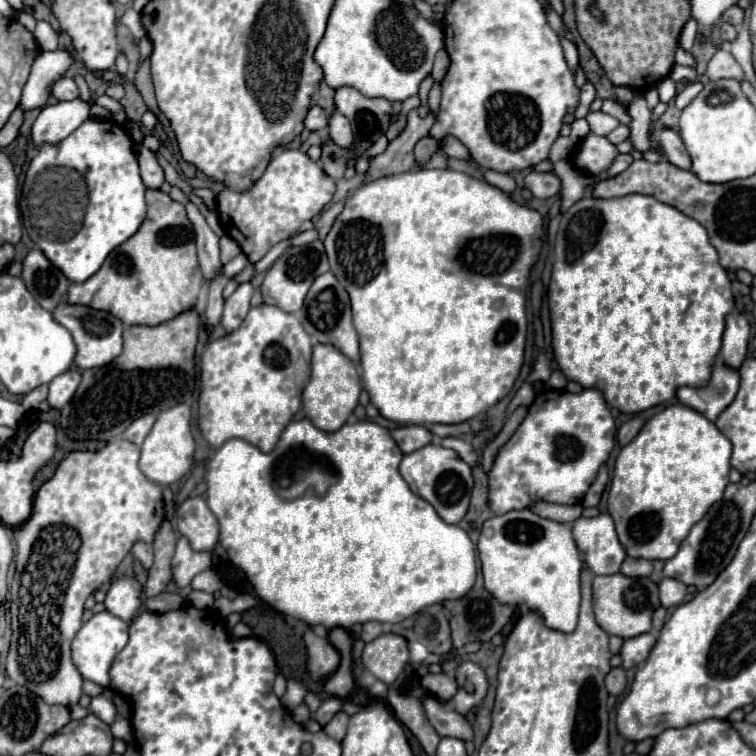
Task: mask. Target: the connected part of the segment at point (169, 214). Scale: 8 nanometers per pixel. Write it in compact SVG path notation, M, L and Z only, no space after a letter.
M147 189L145 199L147 219L141 229L125 241L125 245L109 253L89 281L71 283L67 295L71 305L89 305L113 313L125 325L159 325L195 307L201 289L201 269L195 251L193 223L185 213L185 205L157 189Z

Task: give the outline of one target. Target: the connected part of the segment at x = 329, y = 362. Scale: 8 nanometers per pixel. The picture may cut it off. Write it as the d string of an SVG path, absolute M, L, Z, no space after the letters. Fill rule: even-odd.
M315 345L311 361L311 379L303 389L303 411L307 419L323 431L341 429L341 425L347 423L349 415L357 405L359 393L361 385L353 361L339 353L333 345Z

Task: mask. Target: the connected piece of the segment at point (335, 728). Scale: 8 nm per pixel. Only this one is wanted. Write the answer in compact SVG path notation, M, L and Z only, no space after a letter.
M343 711L333 715L333 719L323 727L325 733L329 733L329 737L333 737L335 741L341 741L345 737L347 731L347 723L349 723L349 715L345 715Z

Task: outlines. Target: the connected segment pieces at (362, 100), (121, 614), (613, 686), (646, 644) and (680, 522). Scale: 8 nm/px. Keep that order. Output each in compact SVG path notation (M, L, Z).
M353 87L335 91L335 107L351 121L357 139L365 145L375 143L391 123L391 103L387 99L369 99Z
M131 577L115 579L107 591L105 607L109 613L129 623L141 607L141 585Z
M621 667L611 669L605 677L605 687L611 695L619 695L625 689L625 683L627 683L627 677L625 677L625 671Z
M643 633L643 635L637 635L633 639L627 639L623 641L623 647L621 647L621 667L623 669L631 669L631 667L637 667L639 663L643 663L649 655L649 651L653 649L653 643L655 643L655 635L653 633Z
M677 403L651 417L639 435L619 451L607 497L607 511L615 521L615 529L625 553L629 557L641 557L649 561L671 559L681 541L689 535L689 529L715 501L723 497L723 491L729 483L729 457L731 441L715 427L715 423L701 417L701 413L695 409Z

